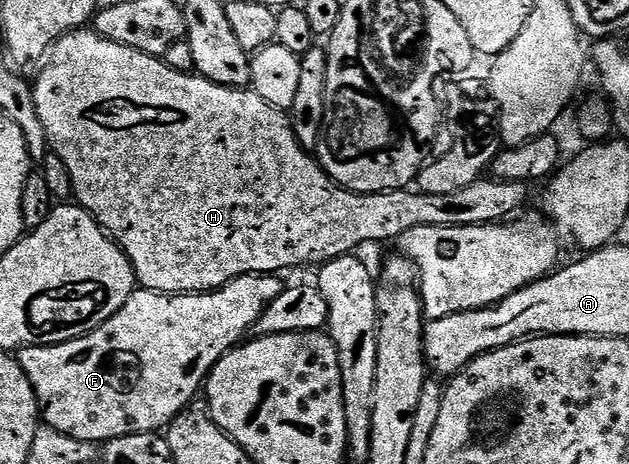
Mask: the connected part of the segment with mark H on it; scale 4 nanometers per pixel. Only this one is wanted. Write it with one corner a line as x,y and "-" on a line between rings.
77,29
63,35
48,52
46,62
39,68
31,86
34,105
37,106
38,118
45,129
49,148
66,165
70,173
75,202
87,209
100,222
100,226
116,240
134,269
137,284
146,291
161,291
167,295
219,291
221,287
243,275
284,273
287,267
304,267
307,263
313,265
327,263
339,255
355,252
360,249
356,247
362,246
363,243
380,243
383,239
396,241
402,233
406,233
406,229
470,227
483,223
499,223
515,216
515,211
528,199
527,182
497,177
489,177
490,179
481,177
466,185
466,189
458,189
458,193
441,195
425,195
415,190
412,192
412,189
381,191
378,195
347,191
332,182
332,178
325,173
319,162
294,137
287,114
262,101
262,97
258,97
255,91
239,87
223,87
199,73
175,71
164,63
163,58
147,55
133,47
118,45
102,37
94,29

